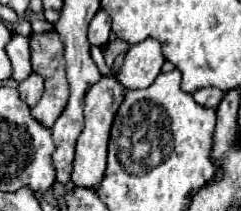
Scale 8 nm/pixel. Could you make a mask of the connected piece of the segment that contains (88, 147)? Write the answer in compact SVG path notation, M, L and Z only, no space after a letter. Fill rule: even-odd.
M101 76L99 82L95 82L85 96L83 112L85 112L85 128L77 140L77 152L75 152L75 162L73 162L73 176L71 180L75 186L87 186L87 188L97 188L99 178L103 178L103 170L107 166L107 140L109 140L109 130L113 124L113 118L125 98L125 86L115 78L115 76Z

